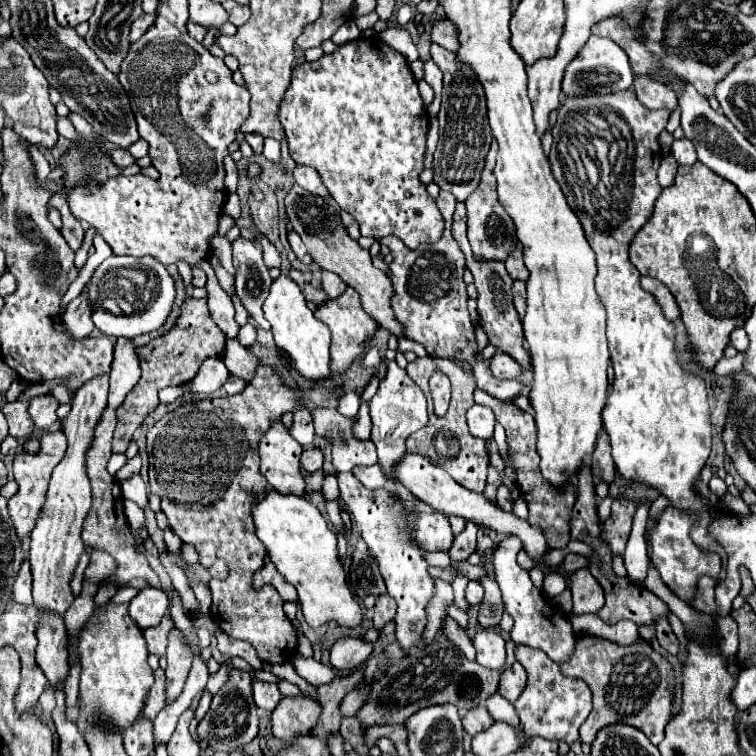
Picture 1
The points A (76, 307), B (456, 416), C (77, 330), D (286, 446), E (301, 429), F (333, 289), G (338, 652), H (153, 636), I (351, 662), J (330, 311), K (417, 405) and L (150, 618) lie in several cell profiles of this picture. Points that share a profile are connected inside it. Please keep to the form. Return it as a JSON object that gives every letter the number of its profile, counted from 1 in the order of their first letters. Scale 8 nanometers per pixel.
{"A":1,"B":2,"C":1,"D":3,"E":4,"F":5,"G":6,"H":7,"I":6,"J":8,"K":9,"L":10}

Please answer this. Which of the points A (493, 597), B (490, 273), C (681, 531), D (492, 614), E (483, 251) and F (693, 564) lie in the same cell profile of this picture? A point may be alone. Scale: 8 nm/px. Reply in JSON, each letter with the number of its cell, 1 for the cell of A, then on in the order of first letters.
{"A":1,"B":2,"C":3,"D":1,"E":4,"F":3}

